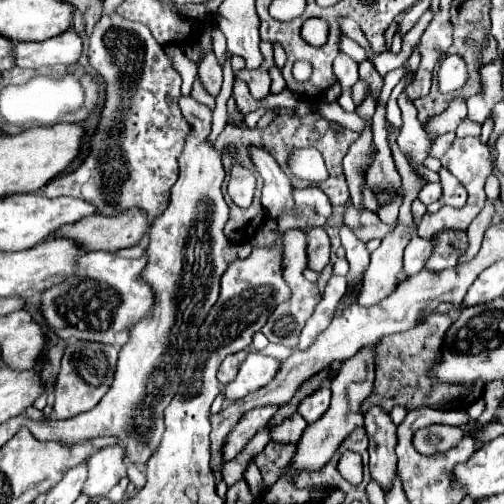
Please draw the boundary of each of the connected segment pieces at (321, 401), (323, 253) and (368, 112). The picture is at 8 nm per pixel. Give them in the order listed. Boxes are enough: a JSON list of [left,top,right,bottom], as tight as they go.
[[296,385,332,423],[307,227,330,271],[355,95,376,118]]

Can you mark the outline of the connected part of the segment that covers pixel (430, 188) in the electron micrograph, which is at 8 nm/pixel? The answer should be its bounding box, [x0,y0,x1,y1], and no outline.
[418,183,442,205]

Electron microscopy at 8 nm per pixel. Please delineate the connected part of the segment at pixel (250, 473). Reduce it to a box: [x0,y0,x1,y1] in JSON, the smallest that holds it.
[244,465,262,491]

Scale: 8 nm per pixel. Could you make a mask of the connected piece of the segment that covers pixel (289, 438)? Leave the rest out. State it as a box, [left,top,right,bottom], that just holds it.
[268,413,308,445]

